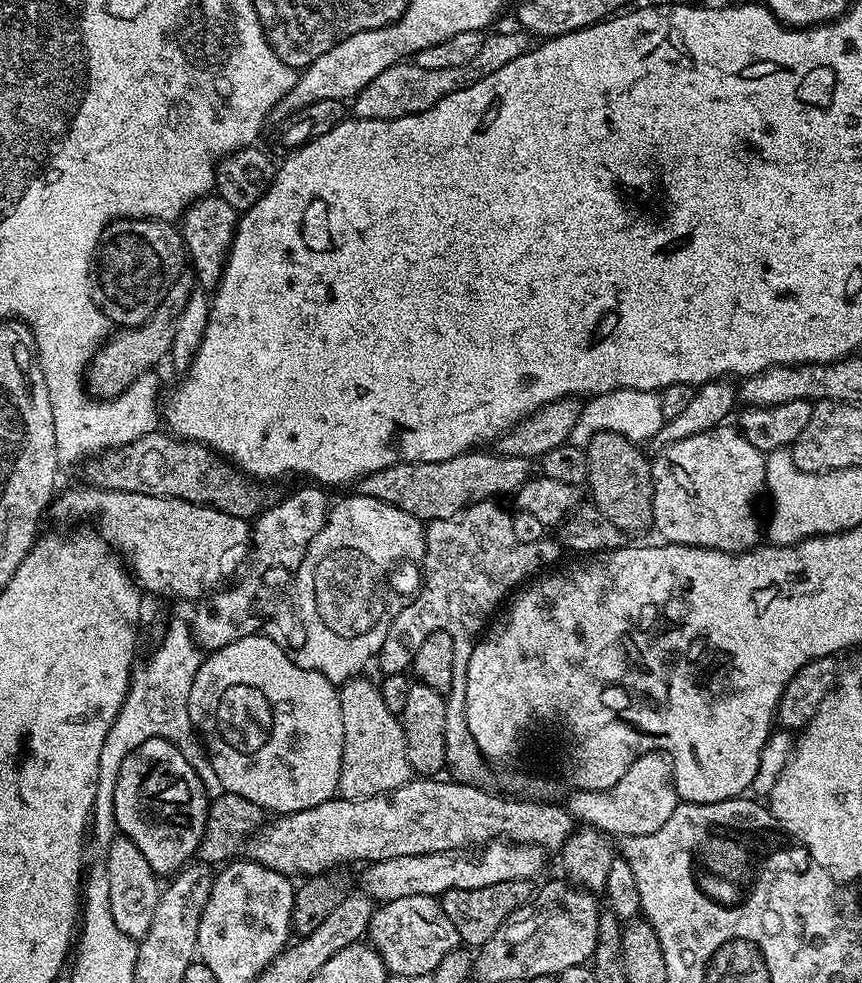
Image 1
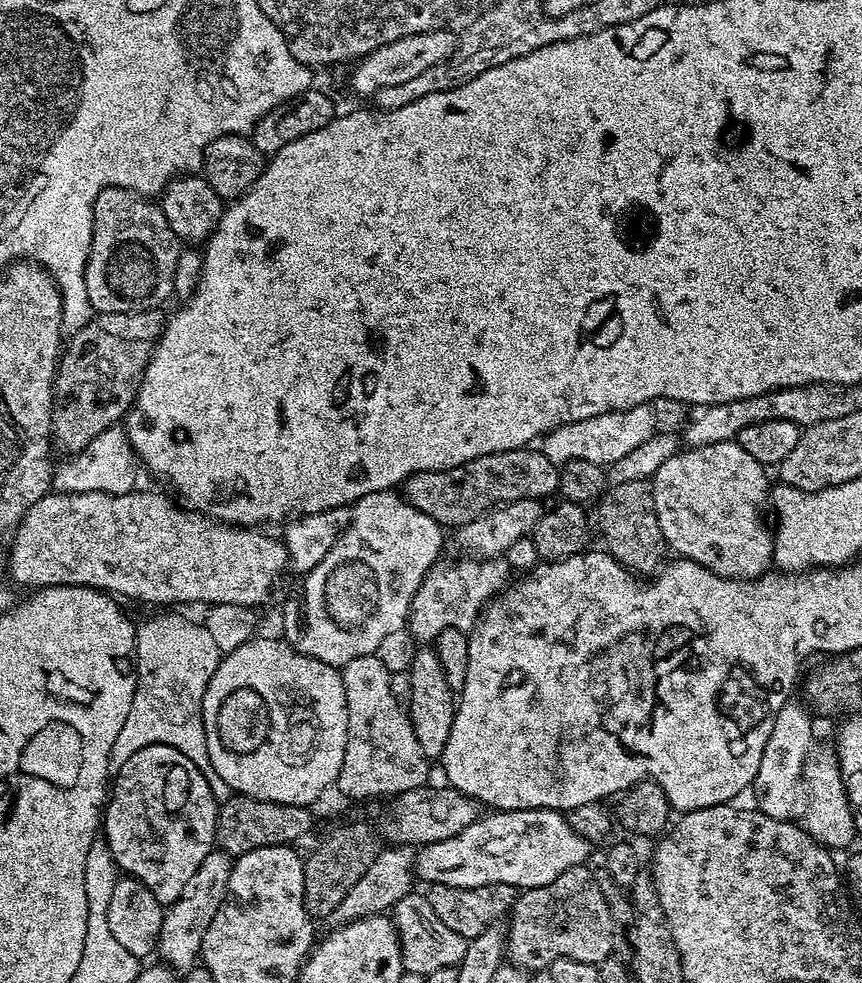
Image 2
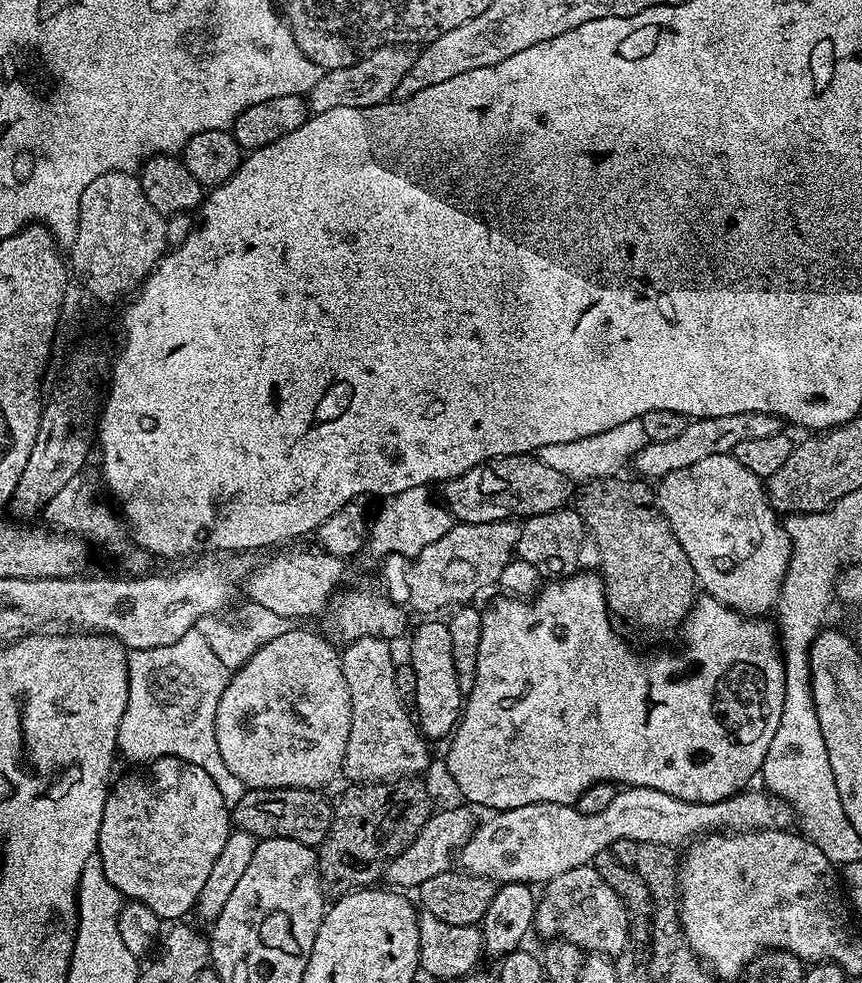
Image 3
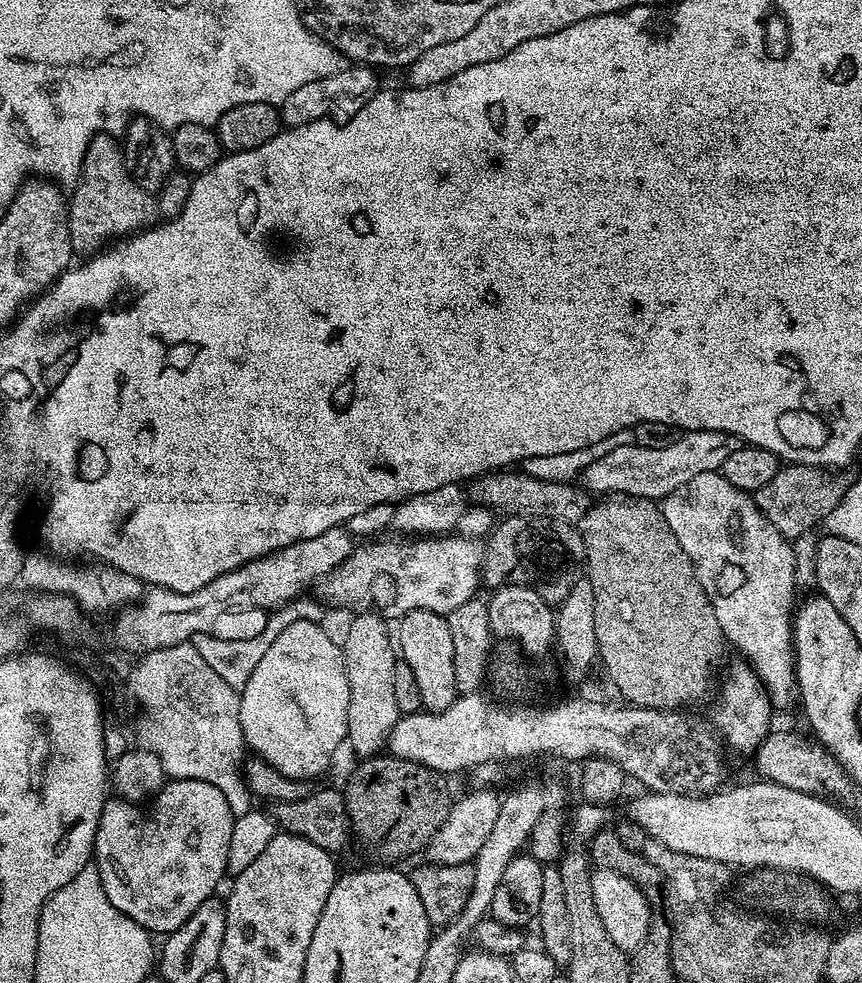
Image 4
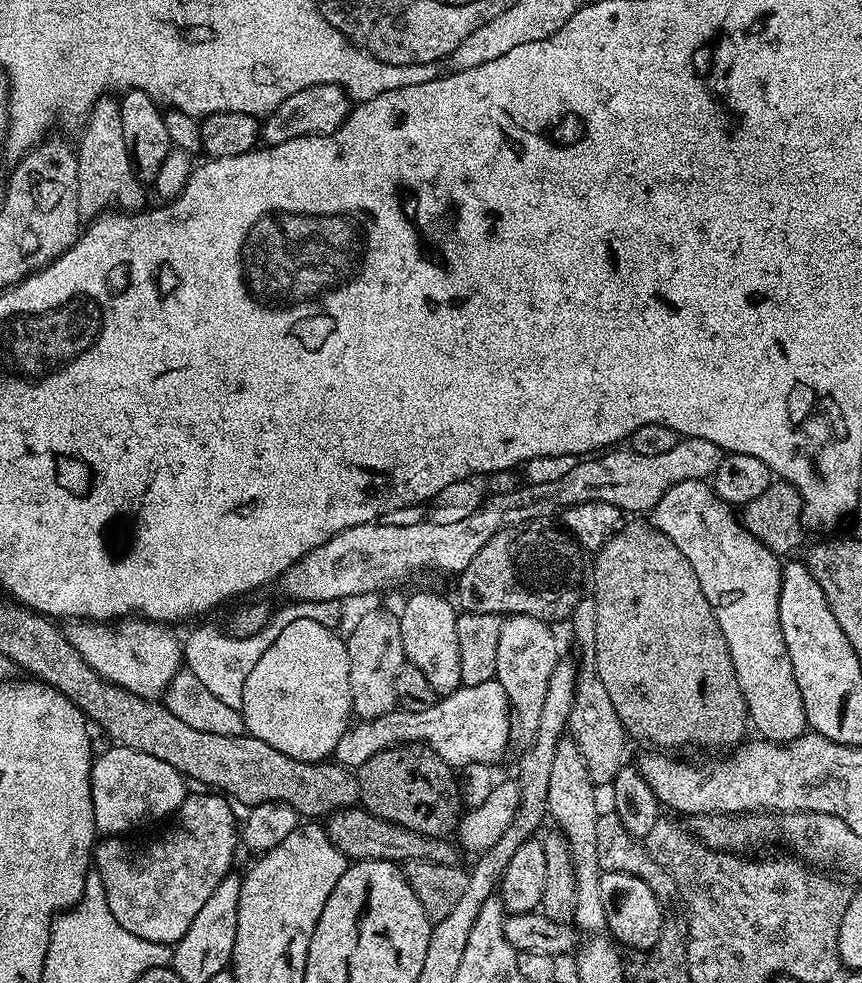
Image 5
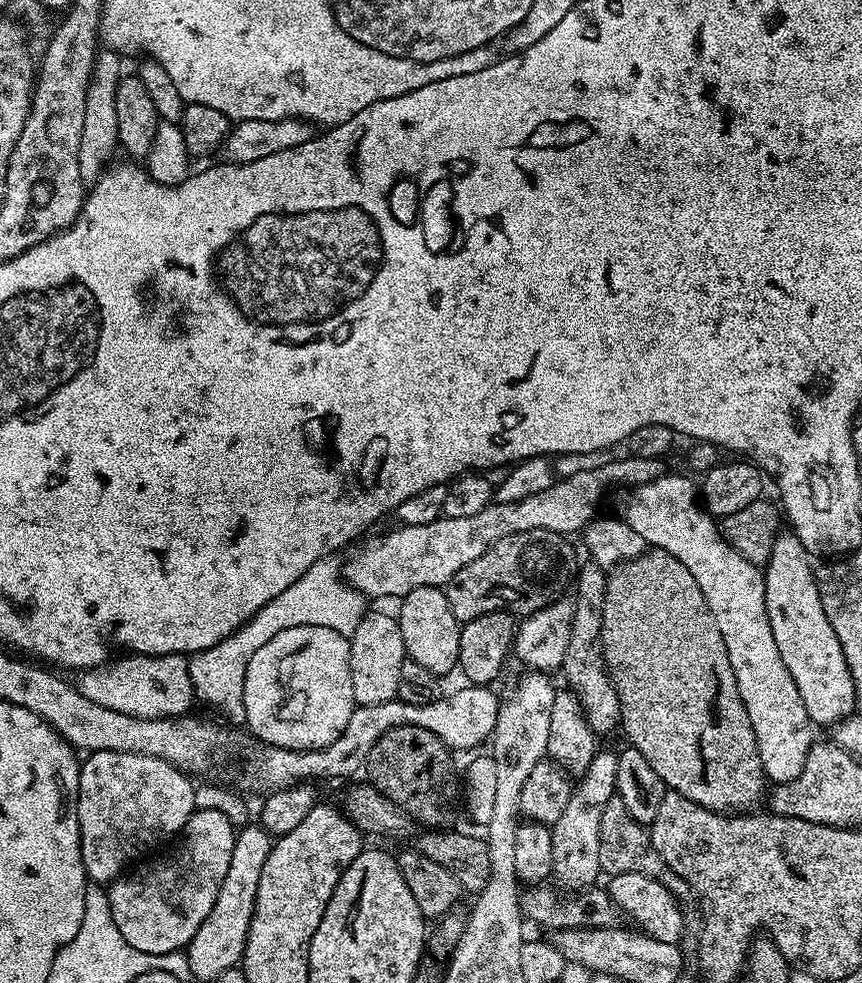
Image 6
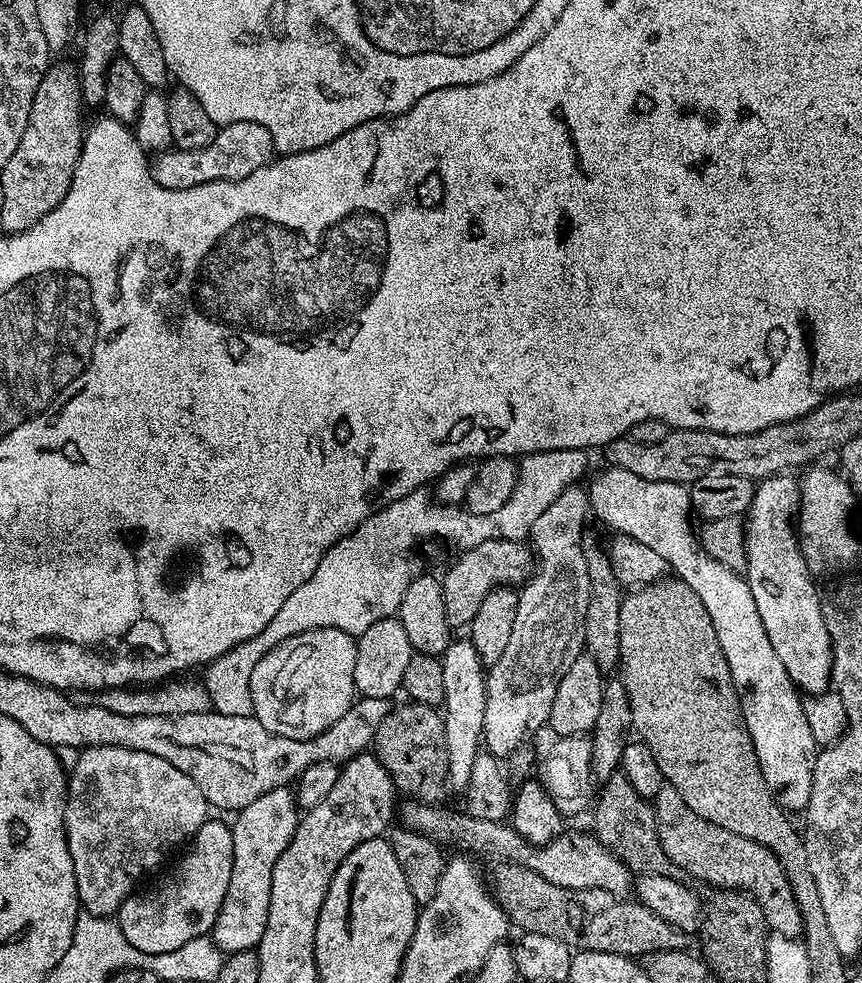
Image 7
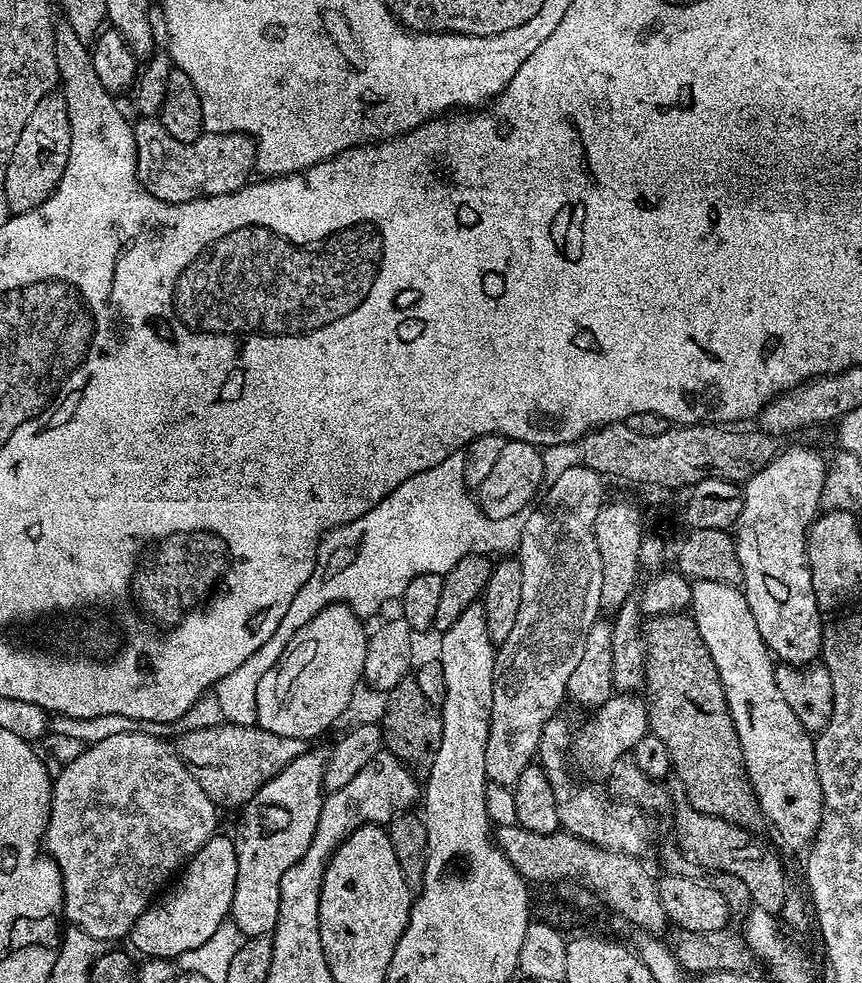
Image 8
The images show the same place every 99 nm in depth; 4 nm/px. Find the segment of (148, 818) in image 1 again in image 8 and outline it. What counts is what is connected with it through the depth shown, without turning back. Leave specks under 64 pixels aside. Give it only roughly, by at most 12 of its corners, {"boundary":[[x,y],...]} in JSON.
{"boundary":[[212,836],[134,922],[141,957],[172,960],[229,919],[238,854]]}

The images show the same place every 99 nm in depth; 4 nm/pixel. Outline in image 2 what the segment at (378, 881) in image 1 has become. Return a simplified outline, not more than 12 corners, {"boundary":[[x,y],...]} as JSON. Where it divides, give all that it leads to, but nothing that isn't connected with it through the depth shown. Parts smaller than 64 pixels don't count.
{"boundary":[[550,808],[493,811],[416,852],[425,885],[546,886],[590,841]]}

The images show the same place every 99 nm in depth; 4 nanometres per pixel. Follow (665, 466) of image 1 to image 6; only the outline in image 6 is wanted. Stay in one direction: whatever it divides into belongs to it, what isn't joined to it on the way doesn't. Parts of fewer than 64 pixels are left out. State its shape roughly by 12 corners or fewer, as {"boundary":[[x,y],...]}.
{"boundary":[[635,485],[624,521],[702,586],[764,775],[802,774],[814,725],[770,630],[763,571],[697,485]]}

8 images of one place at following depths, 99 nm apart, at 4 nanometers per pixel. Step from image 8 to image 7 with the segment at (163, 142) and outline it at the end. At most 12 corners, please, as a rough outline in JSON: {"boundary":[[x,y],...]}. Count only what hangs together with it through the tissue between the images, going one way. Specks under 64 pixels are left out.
{"boundary":[[234,122],[200,150],[165,150],[170,190],[241,180],[273,159],[270,130]]}

